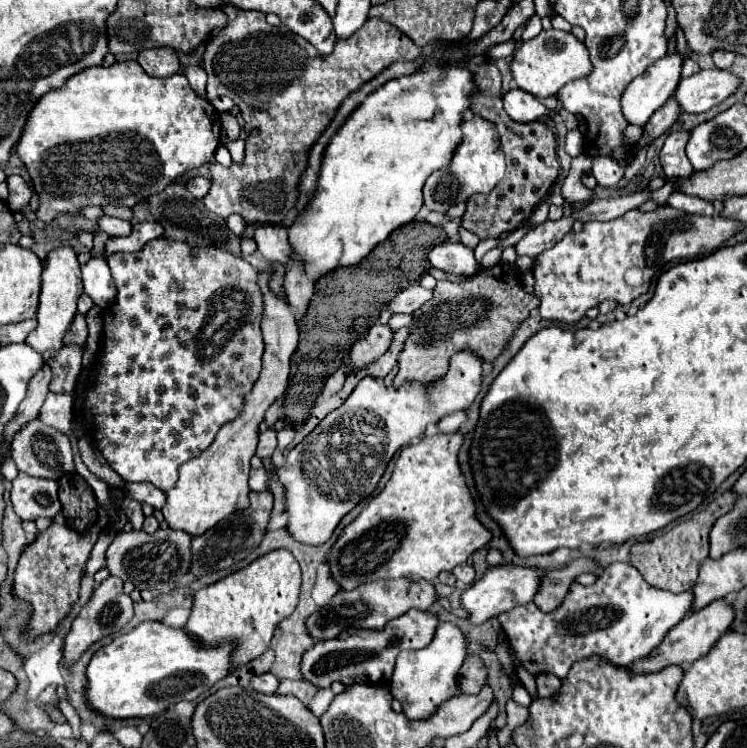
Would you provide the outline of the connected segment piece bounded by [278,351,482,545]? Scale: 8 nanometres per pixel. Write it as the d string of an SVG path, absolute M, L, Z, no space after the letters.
M458 351L450 357L448 373L430 383L406 381L410 389L402 389L404 395L398 395L394 385L386 385L384 379L366 375L360 379L356 389L350 397L332 413L328 413L312 433L308 433L292 451L288 451L284 463L278 467L278 479L286 485L286 511L288 511L288 533L306 545L320 545L326 543L340 519L352 511L360 501L372 495L376 489L386 465L390 463L392 455L408 445L412 439L420 437L428 423L438 423L442 417L464 411L472 405L480 389L480 369L482 361L472 351Z

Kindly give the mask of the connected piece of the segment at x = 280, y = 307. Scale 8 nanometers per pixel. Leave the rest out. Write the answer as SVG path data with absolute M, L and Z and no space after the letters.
M260 271L260 287L264 291L264 317L262 317L262 333L264 333L264 369L254 383L252 391L246 397L244 409L238 419L220 427L214 443L202 451L192 461L180 467L178 483L166 493L168 501L162 507L162 513L170 525L170 529L182 529L190 535L202 535L210 527L214 527L224 517L232 515L234 511L248 507L248 473L250 473L250 459L256 453L258 445L258 425L264 419L266 409L284 395L290 377L290 357L298 347L298 325L296 317L290 307L278 299L268 289L270 271Z

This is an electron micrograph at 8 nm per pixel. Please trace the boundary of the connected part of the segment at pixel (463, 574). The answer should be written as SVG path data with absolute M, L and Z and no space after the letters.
M462 563L462 565L454 567L452 573L454 573L454 577L456 577L458 581L462 581L462 583L466 583L466 585L472 585L472 583L474 583L474 567L472 567L472 565Z

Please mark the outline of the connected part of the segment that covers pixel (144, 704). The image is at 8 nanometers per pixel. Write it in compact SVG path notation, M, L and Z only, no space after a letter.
M146 621L134 627L130 633L118 635L114 641L100 647L88 667L86 667L86 689L84 699L86 705L108 717L108 719L130 719L130 717L152 717L164 713L174 707L182 699L198 699L204 691L208 691L216 681L226 677L234 667L228 663L230 645L220 645L216 649L202 647L196 639L192 639L184 629L166 627L158 621Z

